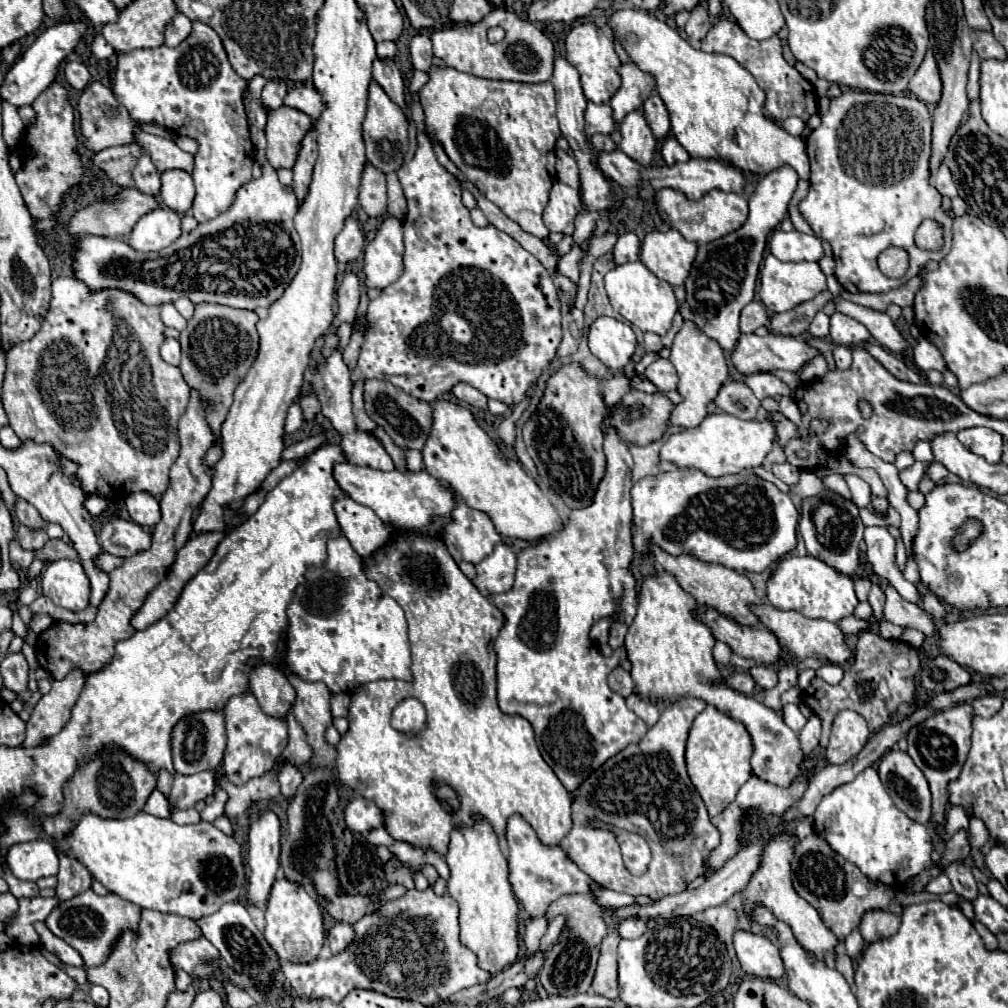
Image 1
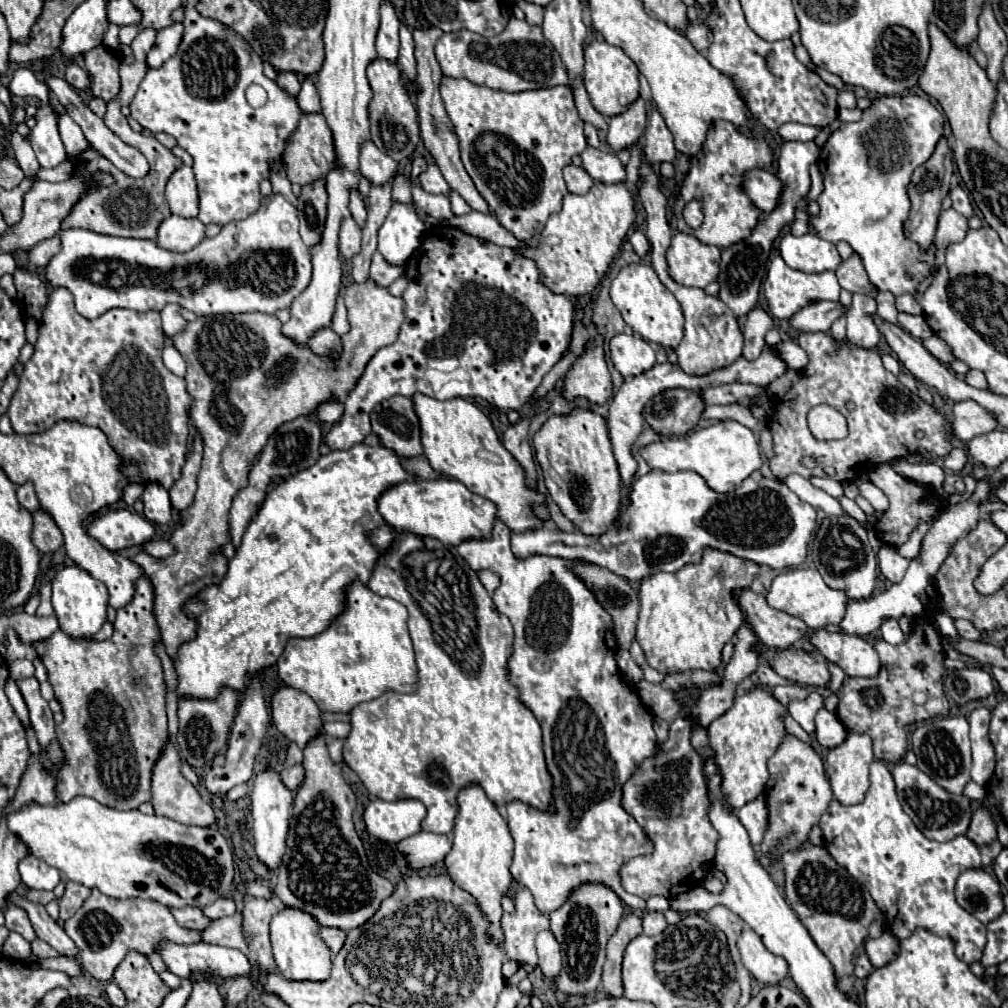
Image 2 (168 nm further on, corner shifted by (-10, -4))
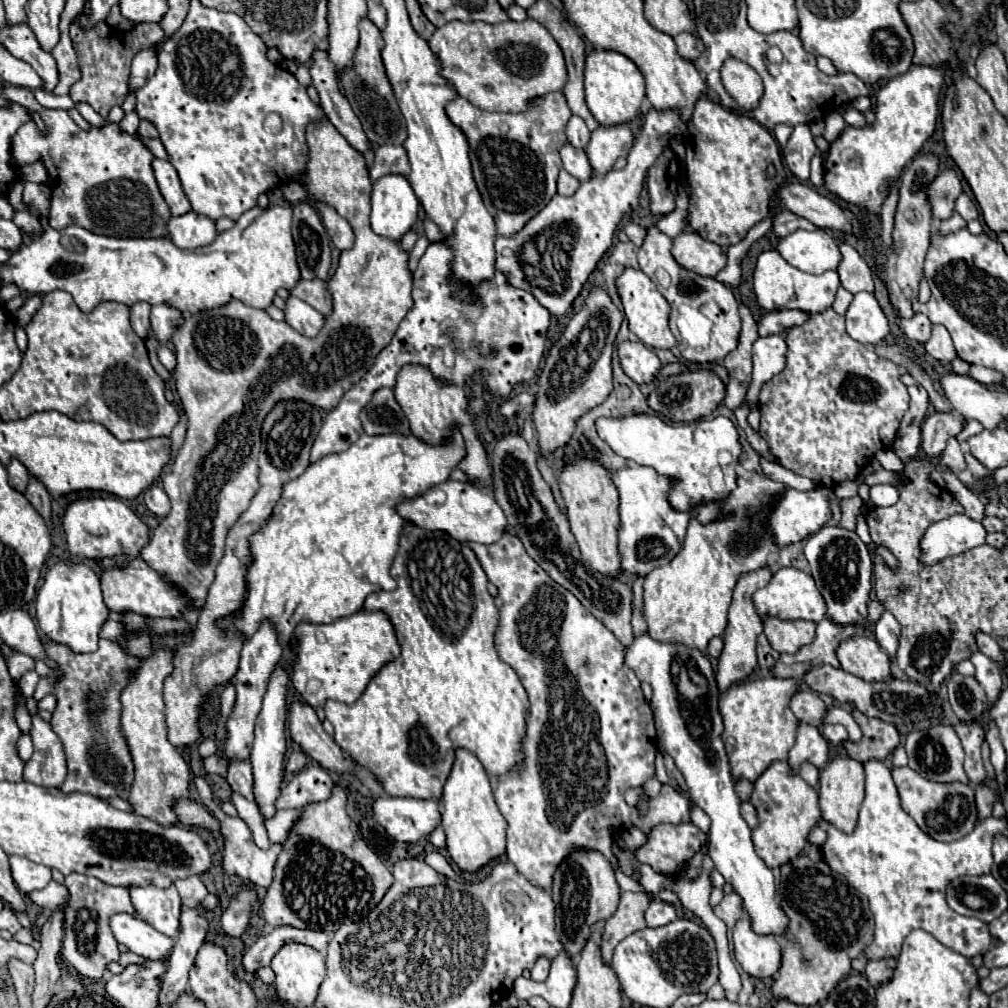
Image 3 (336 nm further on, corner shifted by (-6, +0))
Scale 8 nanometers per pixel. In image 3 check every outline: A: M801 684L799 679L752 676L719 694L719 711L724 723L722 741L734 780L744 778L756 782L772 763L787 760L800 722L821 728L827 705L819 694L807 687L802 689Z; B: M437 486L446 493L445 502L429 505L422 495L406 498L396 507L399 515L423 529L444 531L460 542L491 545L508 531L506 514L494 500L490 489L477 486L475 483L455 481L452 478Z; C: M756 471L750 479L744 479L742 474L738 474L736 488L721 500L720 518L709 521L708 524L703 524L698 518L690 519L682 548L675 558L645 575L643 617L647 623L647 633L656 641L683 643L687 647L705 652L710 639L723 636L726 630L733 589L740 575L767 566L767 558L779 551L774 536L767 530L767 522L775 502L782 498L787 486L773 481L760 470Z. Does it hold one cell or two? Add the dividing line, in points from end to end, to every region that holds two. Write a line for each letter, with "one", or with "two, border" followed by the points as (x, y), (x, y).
A: two, border (801, 689), (790, 699), (789, 703), (793, 714), (801, 721)
B: one
C: one

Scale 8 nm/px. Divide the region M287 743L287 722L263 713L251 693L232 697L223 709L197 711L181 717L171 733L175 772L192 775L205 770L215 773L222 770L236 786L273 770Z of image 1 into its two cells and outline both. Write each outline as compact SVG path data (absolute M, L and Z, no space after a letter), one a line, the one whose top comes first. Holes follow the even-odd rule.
M251 693L232 697L223 706L225 730L227 735L226 750L221 770L234 785L244 785L253 777L273 770L274 765L288 743L288 726L285 720L274 719L262 712L256 698Z
M223 709L197 711L181 717L171 733L171 749L174 770L184 775L212 770L218 773L226 750L227 735Z

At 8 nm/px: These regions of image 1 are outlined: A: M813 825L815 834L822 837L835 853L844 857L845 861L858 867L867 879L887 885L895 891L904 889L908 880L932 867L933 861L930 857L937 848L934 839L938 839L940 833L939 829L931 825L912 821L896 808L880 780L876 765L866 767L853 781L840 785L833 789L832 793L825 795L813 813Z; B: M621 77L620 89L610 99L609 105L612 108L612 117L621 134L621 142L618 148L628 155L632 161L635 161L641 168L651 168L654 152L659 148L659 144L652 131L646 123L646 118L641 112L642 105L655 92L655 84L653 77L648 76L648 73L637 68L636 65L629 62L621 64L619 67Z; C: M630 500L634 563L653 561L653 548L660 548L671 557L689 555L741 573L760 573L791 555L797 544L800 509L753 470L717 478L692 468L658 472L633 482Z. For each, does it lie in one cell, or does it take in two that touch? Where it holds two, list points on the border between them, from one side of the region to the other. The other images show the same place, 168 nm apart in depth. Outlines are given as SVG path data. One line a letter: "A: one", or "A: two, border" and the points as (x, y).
A: one
B: two, border (640, 110), (636, 109), (630, 112), (618, 126)
C: one

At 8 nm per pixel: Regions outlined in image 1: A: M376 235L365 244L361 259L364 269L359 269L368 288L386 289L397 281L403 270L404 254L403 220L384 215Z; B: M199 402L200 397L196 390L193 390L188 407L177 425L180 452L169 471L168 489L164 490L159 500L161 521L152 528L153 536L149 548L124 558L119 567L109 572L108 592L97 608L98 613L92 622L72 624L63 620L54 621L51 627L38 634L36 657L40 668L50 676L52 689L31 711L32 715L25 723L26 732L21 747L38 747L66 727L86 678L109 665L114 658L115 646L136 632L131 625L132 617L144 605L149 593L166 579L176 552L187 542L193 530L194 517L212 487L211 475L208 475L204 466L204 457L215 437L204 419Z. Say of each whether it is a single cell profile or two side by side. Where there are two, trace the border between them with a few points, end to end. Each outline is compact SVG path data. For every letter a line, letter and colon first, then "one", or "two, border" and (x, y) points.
A: one
B: two, border (86, 677), (79, 670), (75, 670), (62, 680), (51, 678)

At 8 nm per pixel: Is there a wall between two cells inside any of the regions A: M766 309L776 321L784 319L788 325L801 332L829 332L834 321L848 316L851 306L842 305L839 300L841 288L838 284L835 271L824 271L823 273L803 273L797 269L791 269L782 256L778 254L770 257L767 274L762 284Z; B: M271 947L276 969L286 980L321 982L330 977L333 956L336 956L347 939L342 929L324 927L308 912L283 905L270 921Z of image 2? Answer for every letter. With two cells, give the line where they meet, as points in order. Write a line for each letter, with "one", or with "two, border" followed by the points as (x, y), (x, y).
A: two, border (837, 301), (826, 299), (814, 300), (800, 308), (786, 321)
B: two, border (322, 929), (318, 933), (333, 955)

